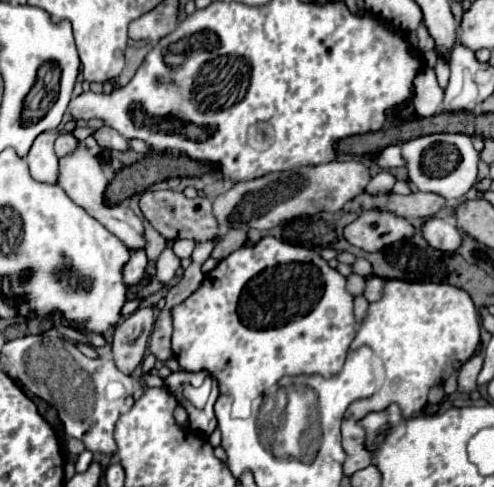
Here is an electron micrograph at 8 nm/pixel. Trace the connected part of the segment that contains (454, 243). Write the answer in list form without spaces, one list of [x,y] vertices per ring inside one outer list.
[[[429,218],[423,226],[423,236],[435,250],[445,254],[455,254],[463,242],[459,230],[441,218]]]

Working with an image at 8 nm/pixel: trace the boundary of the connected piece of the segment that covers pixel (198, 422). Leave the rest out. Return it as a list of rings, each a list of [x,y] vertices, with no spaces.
[[[213,380],[211,396],[209,396],[205,408],[195,408],[195,406],[193,406],[191,402],[187,402],[187,400],[183,402],[183,406],[185,406],[187,414],[189,414],[189,426],[191,426],[193,430],[197,430],[199,434],[203,434],[203,436],[211,436],[211,432],[217,428],[217,420],[213,418],[213,404],[215,404],[217,396],[219,396],[219,392],[217,392],[217,384],[215,384],[215,380]]]

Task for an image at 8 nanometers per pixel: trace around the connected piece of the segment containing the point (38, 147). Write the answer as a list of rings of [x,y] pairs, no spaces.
[[[49,130],[49,132],[41,134],[37,138],[37,142],[33,144],[33,150],[29,150],[29,154],[25,158],[33,178],[37,178],[39,182],[57,184],[59,158],[57,158],[57,154],[53,150],[53,142],[55,142],[57,134],[59,134],[59,130]]]

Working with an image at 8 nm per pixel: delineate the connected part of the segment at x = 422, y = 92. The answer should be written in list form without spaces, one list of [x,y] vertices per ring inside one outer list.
[[[421,68],[413,80],[413,104],[419,116],[433,116],[441,110],[443,90],[437,84],[435,72],[431,68]]]

